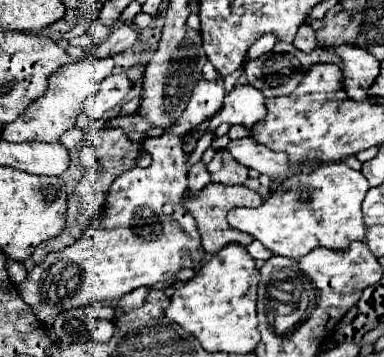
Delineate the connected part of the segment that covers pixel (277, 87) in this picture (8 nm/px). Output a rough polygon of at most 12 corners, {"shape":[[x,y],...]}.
{"shape":[[289,42],[247,60],[247,82],[265,98],[291,94],[309,66],[339,54],[315,48],[309,54]]}

